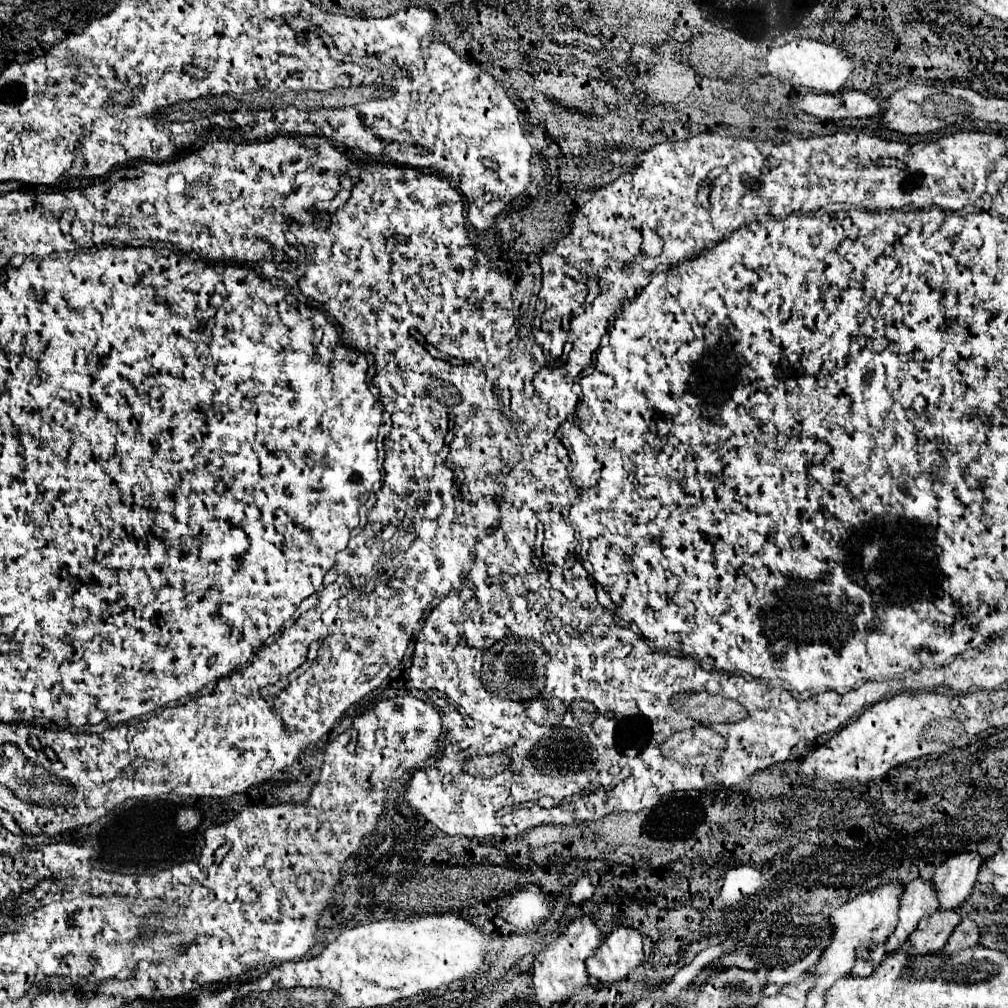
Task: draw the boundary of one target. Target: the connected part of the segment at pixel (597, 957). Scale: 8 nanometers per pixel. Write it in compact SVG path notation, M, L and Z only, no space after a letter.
M616 924L614 930L602 940L600 950L586 962L590 978L612 984L636 970L644 962L642 934L634 928Z

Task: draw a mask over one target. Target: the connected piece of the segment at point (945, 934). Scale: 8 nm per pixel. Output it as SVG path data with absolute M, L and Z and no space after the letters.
M936 910L936 914L922 918L910 936L910 954L914 956L942 950L958 922L958 910Z

